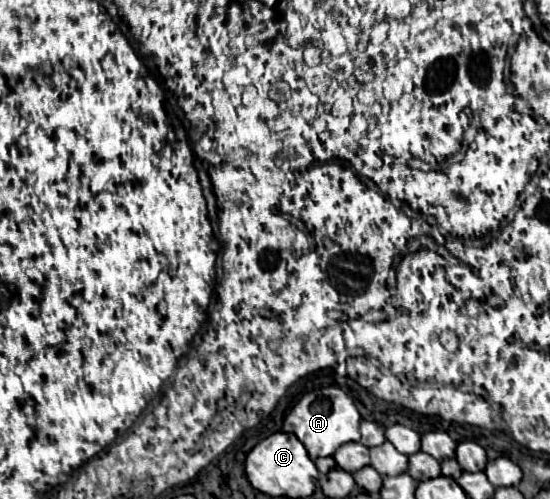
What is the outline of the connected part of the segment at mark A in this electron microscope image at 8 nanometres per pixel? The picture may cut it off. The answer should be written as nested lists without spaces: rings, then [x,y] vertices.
[[[329,386],[305,394],[287,414],[283,430],[295,434],[303,442],[303,446],[307,446],[311,458],[319,458],[319,456],[333,456],[333,452],[347,442],[357,442],[361,438],[359,424],[361,424],[361,414],[355,402],[339,386]]]

